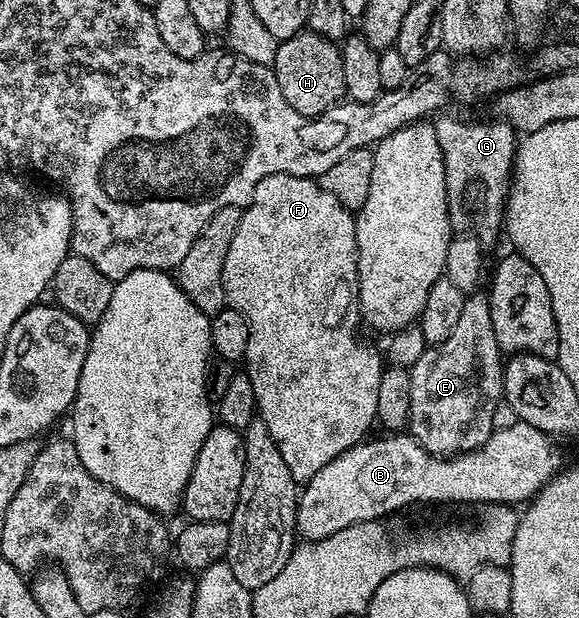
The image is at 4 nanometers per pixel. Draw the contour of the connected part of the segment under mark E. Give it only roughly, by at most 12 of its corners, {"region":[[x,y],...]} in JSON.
{"region":[[471,293],[409,367],[408,433],[429,454],[489,440],[504,355]]}

